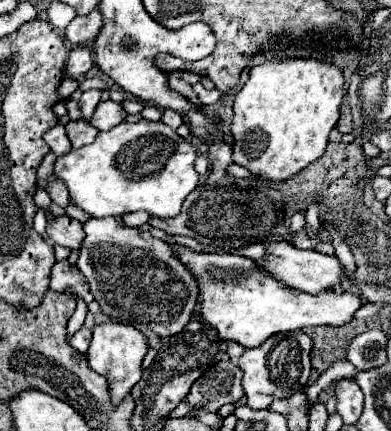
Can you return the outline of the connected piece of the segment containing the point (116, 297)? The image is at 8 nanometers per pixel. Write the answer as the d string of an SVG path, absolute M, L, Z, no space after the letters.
M91 218L83 224L83 230L87 236L77 268L87 278L103 314L131 326L143 322L161 338L179 334L193 316L197 284L195 276L177 258L177 252L149 232L121 228L115 218Z

